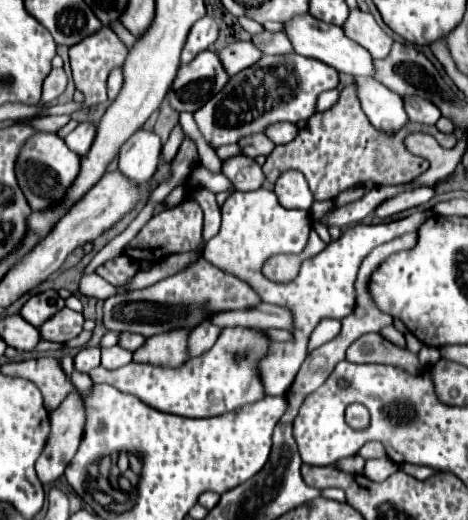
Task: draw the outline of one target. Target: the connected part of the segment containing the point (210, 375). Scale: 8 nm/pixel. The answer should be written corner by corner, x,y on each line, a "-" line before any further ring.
234,327
234,329
224,329
220,333
216,345
210,351
190,359
188,363
184,363
182,367
176,367
176,369
156,367
156,365
148,365
148,363
128,363
120,369
114,369
114,371
104,369
104,367
96,367
88,375
90,375
92,383
108,383
122,393
130,393
130,395
138,397
142,403
146,403
158,411
174,413
174,415
182,415
182,417
214,417
214,415
234,411
246,403
260,401
264,397
264,387
260,383
256,363
266,353
268,343
270,343
270,339
262,331

